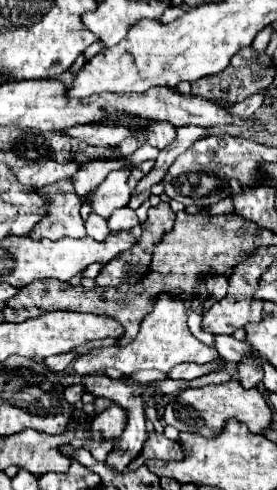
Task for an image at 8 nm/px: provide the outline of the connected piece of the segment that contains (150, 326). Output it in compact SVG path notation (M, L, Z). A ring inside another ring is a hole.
M171 291L171 295L159 295L155 309L145 321L141 323L141 331L129 345L111 345L93 349L91 353L83 355L79 365L79 375L89 375L97 371L105 371L109 367L115 367L123 375L131 375L141 369L157 369L161 373L171 371L177 363L211 363L217 361L219 353L215 347L207 347L199 339L195 339L187 327L187 309L183 299L179 297L179 291Z

